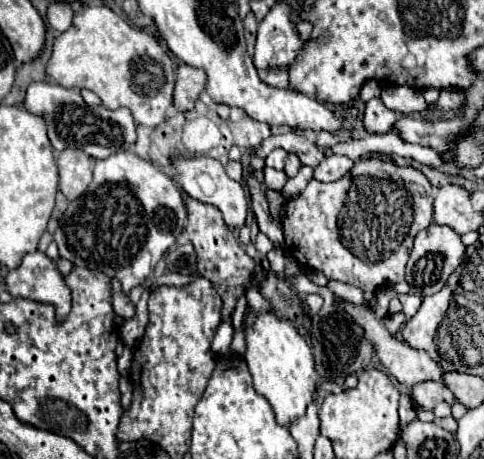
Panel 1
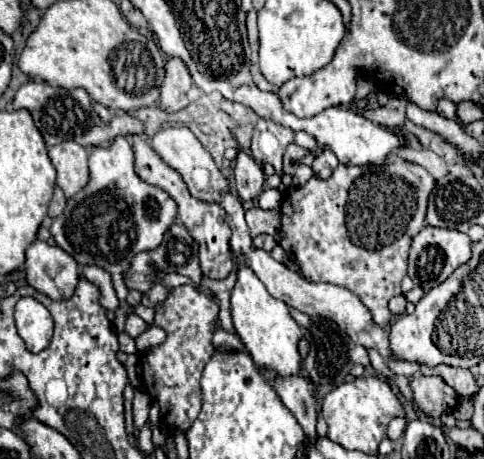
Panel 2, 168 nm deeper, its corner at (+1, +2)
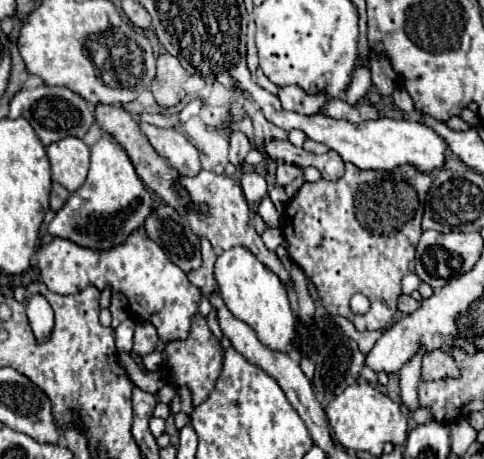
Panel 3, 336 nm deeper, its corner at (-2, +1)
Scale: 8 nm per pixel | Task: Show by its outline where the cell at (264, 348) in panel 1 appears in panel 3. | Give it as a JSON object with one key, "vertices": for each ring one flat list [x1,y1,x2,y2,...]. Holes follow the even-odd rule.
{"vertices":[[233,247,217,257,215,279,227,309,237,319,243,319,243,323,247,323,257,333,257,339,265,347,271,347,271,351,291,353,291,339,295,339,295,315,289,307,287,293,275,273,261,265,245,247]]}

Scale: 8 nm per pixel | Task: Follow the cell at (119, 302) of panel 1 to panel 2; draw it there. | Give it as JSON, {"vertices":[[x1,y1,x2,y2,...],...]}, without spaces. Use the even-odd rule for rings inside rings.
{"vertices":[[130,314,128,320,126,320,126,330,124,330,124,332,126,332,130,338,138,338,146,328,148,328,148,324,146,324,140,316]]}

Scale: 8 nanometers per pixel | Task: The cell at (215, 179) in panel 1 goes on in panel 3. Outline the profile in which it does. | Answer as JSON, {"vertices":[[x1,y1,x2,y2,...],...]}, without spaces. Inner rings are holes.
{"vertices":[[141,123,141,131,147,135,153,149,163,155,181,175,197,175,201,171,199,151,181,131,159,129,149,123]]}

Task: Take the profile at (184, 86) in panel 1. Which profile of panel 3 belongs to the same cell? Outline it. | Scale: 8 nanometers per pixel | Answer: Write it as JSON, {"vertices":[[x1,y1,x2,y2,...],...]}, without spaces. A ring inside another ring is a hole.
{"vertices":[[165,53,157,59,157,77,153,81,153,95,159,107,169,109,175,107,177,103,181,103,181,99,185,97,183,93,183,83,189,79,187,71,181,67,179,59]]}

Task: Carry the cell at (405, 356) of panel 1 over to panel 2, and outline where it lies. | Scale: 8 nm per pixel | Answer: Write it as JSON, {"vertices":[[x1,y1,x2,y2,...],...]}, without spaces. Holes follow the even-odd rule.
{"vertices":[[224,192,222,194,222,200,220,200,220,206,226,210,228,224,232,228,232,236,230,236,232,258,242,258,256,272,256,276,264,282,264,286,268,288,268,292,274,298,286,302,292,308,298,308,300,312,304,312,308,316,322,316,322,318,328,318,328,320,336,322,356,344,360,344,364,348,376,348,382,354,382,358,386,360,386,364,396,374,402,374,402,376,408,376,410,378,414,372,418,372,420,366,416,362,400,362,398,358,392,358,392,352,388,350,388,332,372,322,372,316,368,314,368,308,356,298,356,294,352,294,350,290,344,290,340,286,334,286,334,284,312,284,312,282,304,280,298,272,294,272,294,270,286,268,284,264,276,262,270,256,270,252,256,248,252,244,252,236,250,236,248,226,246,226,246,220,244,220,242,202,240,202,240,198,236,194]]}

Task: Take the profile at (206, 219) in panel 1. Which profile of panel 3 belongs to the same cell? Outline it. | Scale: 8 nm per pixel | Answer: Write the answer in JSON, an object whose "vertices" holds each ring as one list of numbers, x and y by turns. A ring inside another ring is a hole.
{"vertices":[[97,105,95,107,95,119,101,123,103,131,111,133,127,151,129,159,133,161,133,167,137,171,137,175,141,177,141,181,155,193,159,195,159,199,163,203,167,203,169,207,175,207,175,211,179,211,183,215,183,199,179,199,179,195,175,195,175,187,171,187,171,179,175,179,175,175,179,175,179,171,175,171,167,159,163,159,161,155,155,155,155,149,151,147,151,143,147,143,147,137,143,135,143,131,139,131,139,123,121,107,113,107,113,105]]}

